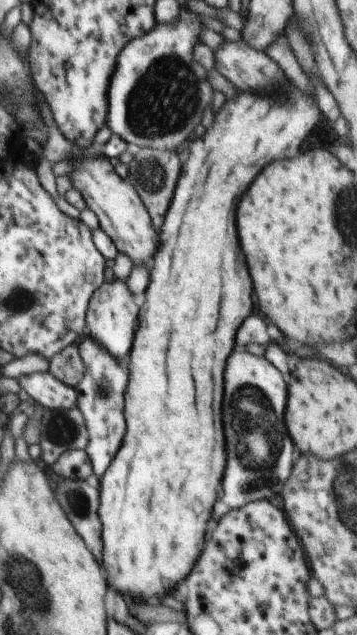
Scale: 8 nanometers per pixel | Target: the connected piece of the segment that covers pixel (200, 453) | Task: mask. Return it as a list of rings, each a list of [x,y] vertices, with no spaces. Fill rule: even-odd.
[[[290,89],[288,97],[284,97],[284,99],[268,99],[268,97],[254,97],[254,95],[242,93],[242,95],[238,95],[234,101],[228,101],[228,103],[222,107],[222,111],[216,115],[212,129],[210,129],[202,139],[196,139],[196,141],[190,145],[190,157],[188,157],[188,161],[186,161],[184,167],[182,167],[182,175],[180,175],[180,179],[178,179],[178,187],[176,187],[172,205],[170,205],[170,209],[168,209],[168,213],[166,213],[166,219],[164,219],[164,225],[162,225],[162,231],[160,231],[160,245],[158,245],[158,251],[156,251],[156,255],[154,255],[154,267],[152,267],[152,271],[150,271],[150,285],[148,285],[148,289],[146,289],[146,303],[144,303],[142,309],[140,309],[140,317],[138,317],[138,323],[140,323],[140,325],[138,325],[136,339],[134,339],[134,347],[132,347],[132,353],[130,353],[130,383],[128,383],[128,389],[126,389],[126,409],[124,409],[128,429],[126,429],[126,435],[124,435],[122,447],[118,449],[114,461],[110,463],[110,469],[108,469],[108,471],[104,473],[104,477],[100,479],[100,509],[98,509],[98,515],[100,515],[100,521],[102,521],[102,545],[104,545],[104,549],[102,549],[102,565],[106,567],[108,575],[110,575],[112,581],[114,581],[114,583],[112,583],[114,589],[116,589],[118,593],[126,595],[126,598],[131,598],[131,603],[134,599],[142,599],[142,601],[150,603],[152,597],[164,597],[164,595],[168,595],[168,593],[176,587],[178,581],[186,579],[186,575],[192,571],[194,563],[196,563],[198,557],[202,555],[204,539],[206,539],[206,537],[204,537],[204,535],[206,535],[206,527],[208,527],[208,523],[210,523],[210,519],[212,519],[214,503],[216,503],[216,499],[218,499],[218,487],[222,485],[222,475],[224,475],[224,469],[226,469],[226,441],[224,441],[224,427],[222,427],[222,397],[224,397],[224,377],[222,377],[222,375],[224,375],[224,365],[226,365],[226,359],[230,357],[230,353],[232,353],[232,349],[234,349],[234,335],[236,335],[238,327],[240,327],[242,321],[252,313],[252,297],[250,297],[250,295],[252,295],[252,281],[250,281],[250,275],[248,275],[248,269],[246,269],[246,259],[242,257],[242,249],[240,249],[240,245],[238,245],[236,207],[238,207],[240,197],[248,191],[248,187],[250,187],[250,183],[254,181],[254,177],[256,177],[268,163],[272,163],[274,159],[290,159],[290,157],[298,157],[298,155],[300,155],[300,145],[302,145],[302,141],[308,137],[308,133],[312,131],[312,127],[318,123],[318,119],[320,119],[318,107],[316,107],[308,97],[304,97],[298,89]]]

